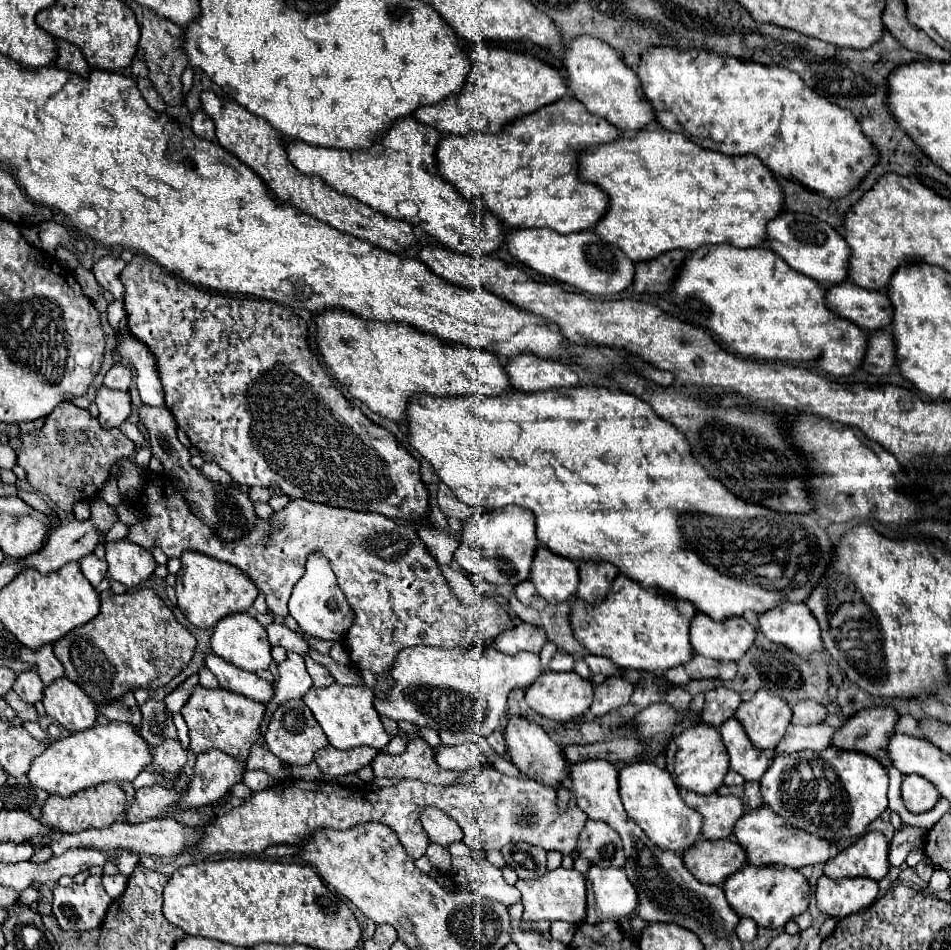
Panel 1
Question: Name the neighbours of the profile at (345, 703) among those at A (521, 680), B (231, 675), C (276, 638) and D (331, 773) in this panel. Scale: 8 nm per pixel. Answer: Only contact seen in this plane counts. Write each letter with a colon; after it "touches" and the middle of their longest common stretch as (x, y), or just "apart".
A: touches (375, 707)
B: apart
C: apart
D: touches (354, 746)

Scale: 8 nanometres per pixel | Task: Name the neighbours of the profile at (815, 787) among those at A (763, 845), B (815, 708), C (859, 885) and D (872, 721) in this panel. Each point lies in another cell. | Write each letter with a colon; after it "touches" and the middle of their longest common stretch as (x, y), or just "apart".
A: touches (797, 828)
B: apart
C: apart
D: touches (859, 752)

